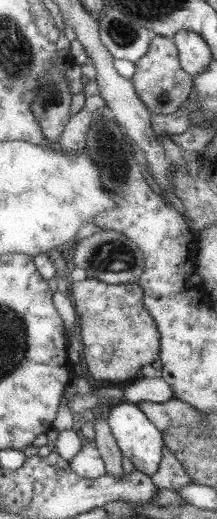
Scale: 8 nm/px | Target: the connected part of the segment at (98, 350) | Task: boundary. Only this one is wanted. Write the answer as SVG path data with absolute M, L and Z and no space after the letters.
M95 278L70 282L71 299L79 319L83 359L97 381L127 381L160 355L159 335L143 307L144 290L133 283L107 284Z

